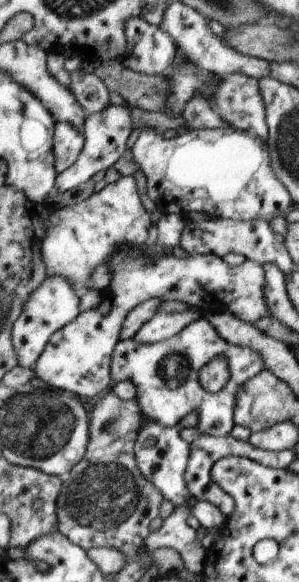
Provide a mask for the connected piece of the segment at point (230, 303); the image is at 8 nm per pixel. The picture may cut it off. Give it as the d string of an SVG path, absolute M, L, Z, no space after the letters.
M118 248L115 251L115 254L112 254L108 259L106 265L109 266L111 270L111 279L108 286L105 290L102 291L103 293L103 300L102 303L96 307L96 309L86 310L85 312L81 312L81 314L73 319L66 327L63 327L61 330L58 330L51 338L46 347L46 350L42 352L42 355L38 358L36 363L36 367L34 367L34 371L38 377L42 377L47 384L53 385L56 389L67 389L67 391L72 391L72 393L78 393L80 397L96 397L96 395L100 395L100 393L104 393L106 389L110 389L113 386L114 381L111 377L111 359L115 350L116 345L121 340L120 332L122 331L124 320L127 318L127 315L134 309L138 307L141 303L151 299L161 299L164 302L167 301L179 301L187 303L192 308L196 308L199 311L202 311L204 315L209 313L218 312L230 312L232 315L240 318L242 321L250 322L251 324L255 324L258 320L265 318L266 316L274 317L271 315L270 308L268 307L266 298L265 298L265 285L266 285L266 276L265 276L265 269L261 263L256 263L251 259L247 259L244 263L240 265L233 266L228 265L226 263L225 258L218 257L214 254L188 254L183 252L173 252L171 254L166 255L166 260L164 262L163 267L159 266L159 262L155 261L152 257L152 251L147 250L143 252L141 248Z

